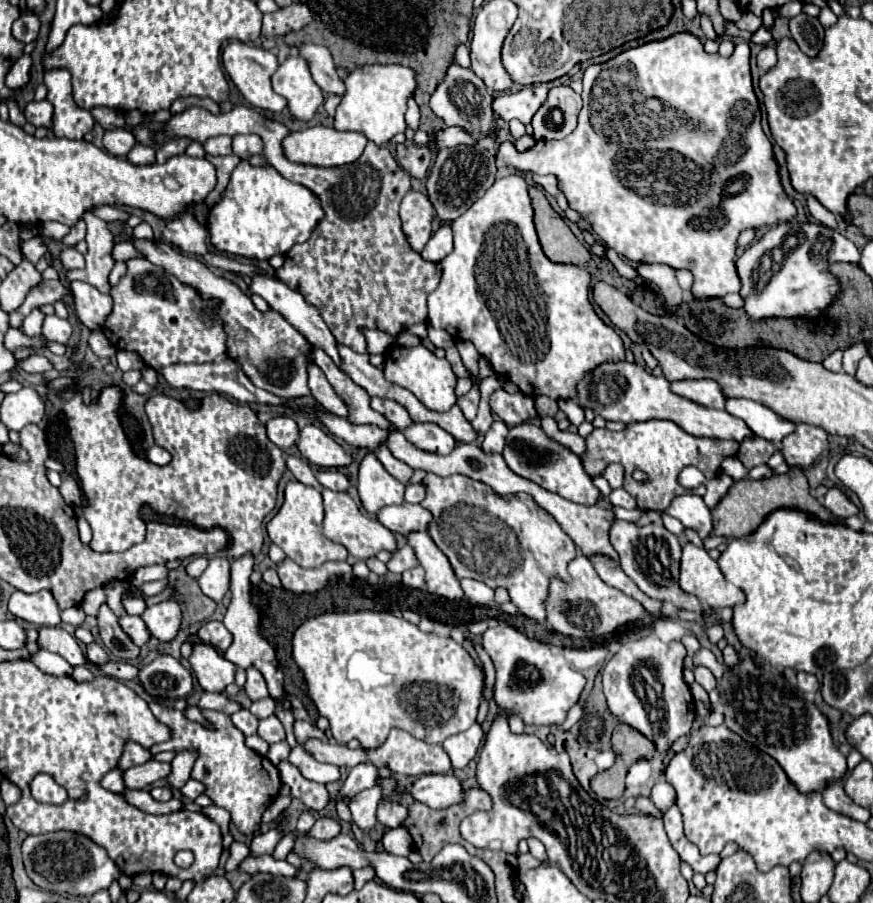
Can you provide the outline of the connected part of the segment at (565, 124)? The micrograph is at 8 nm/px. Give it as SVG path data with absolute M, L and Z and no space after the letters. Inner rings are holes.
M569 86L551 88L547 102L533 116L535 140L559 140L571 134L577 126L577 114L581 110L581 96Z

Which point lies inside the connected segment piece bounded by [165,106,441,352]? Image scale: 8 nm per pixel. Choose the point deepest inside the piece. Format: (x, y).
(358, 267)

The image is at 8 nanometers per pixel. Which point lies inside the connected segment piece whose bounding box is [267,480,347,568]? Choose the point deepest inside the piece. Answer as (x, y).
(296, 528)

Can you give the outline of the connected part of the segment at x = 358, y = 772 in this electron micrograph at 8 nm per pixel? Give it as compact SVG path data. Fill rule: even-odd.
M373 762L357 764L357 766L349 772L349 776L347 776L347 780L345 780L345 784L343 784L343 788L341 788L341 792L339 792L337 798L339 798L339 800L341 800L341 796L351 798L351 796L359 794L359 792L365 790L365 788L373 788L373 786L375 786L375 778L377 778L377 768L375 768Z

